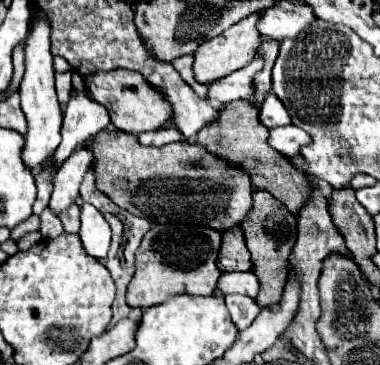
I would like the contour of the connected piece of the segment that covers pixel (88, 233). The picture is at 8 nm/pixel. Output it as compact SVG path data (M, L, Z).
M86 203L82 207L82 227L80 227L80 239L84 243L86 253L96 259L104 259L110 247L110 237L112 229L108 221L102 217L102 211Z

